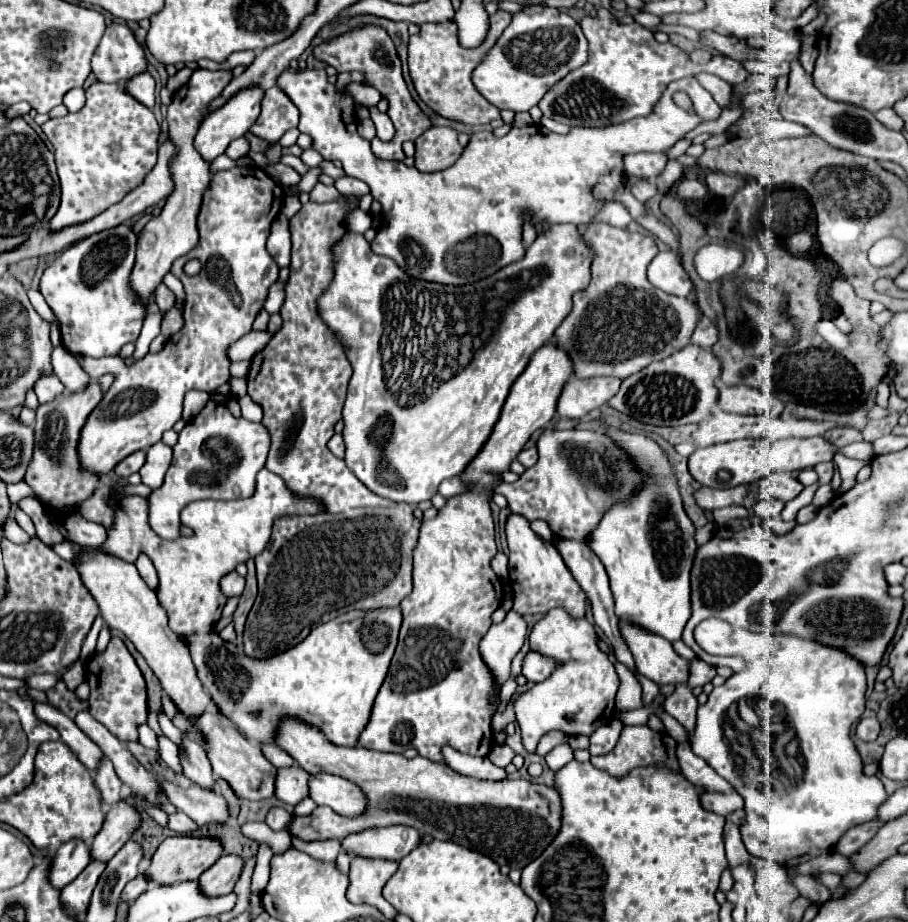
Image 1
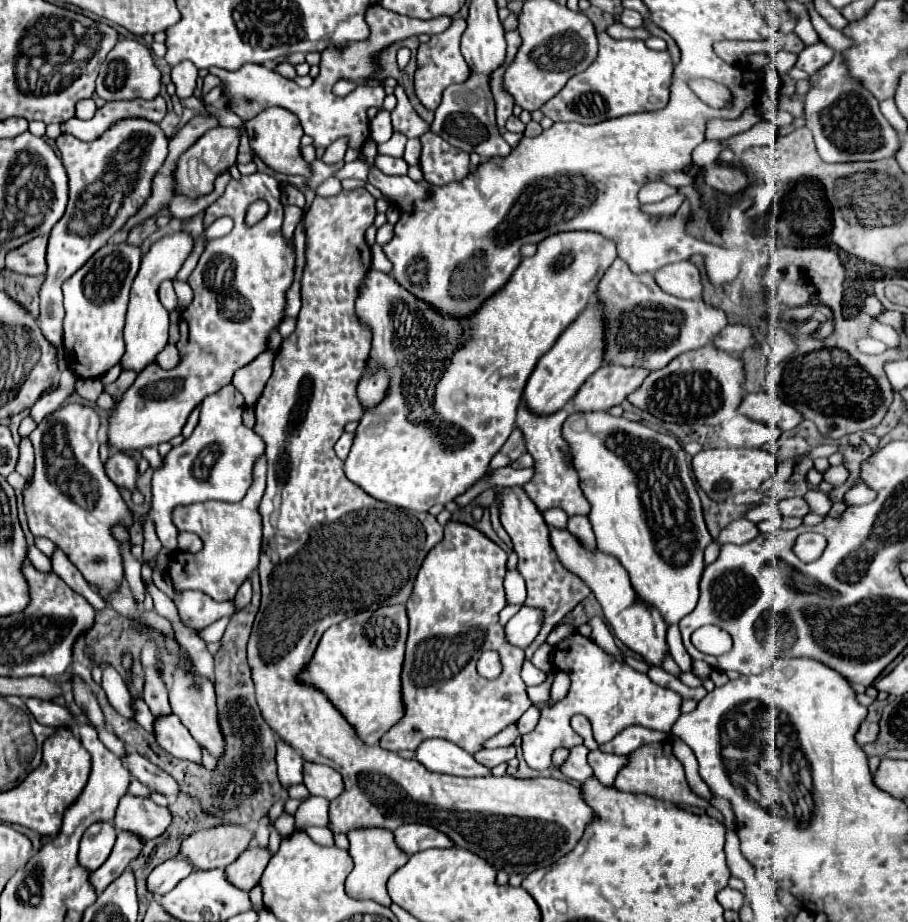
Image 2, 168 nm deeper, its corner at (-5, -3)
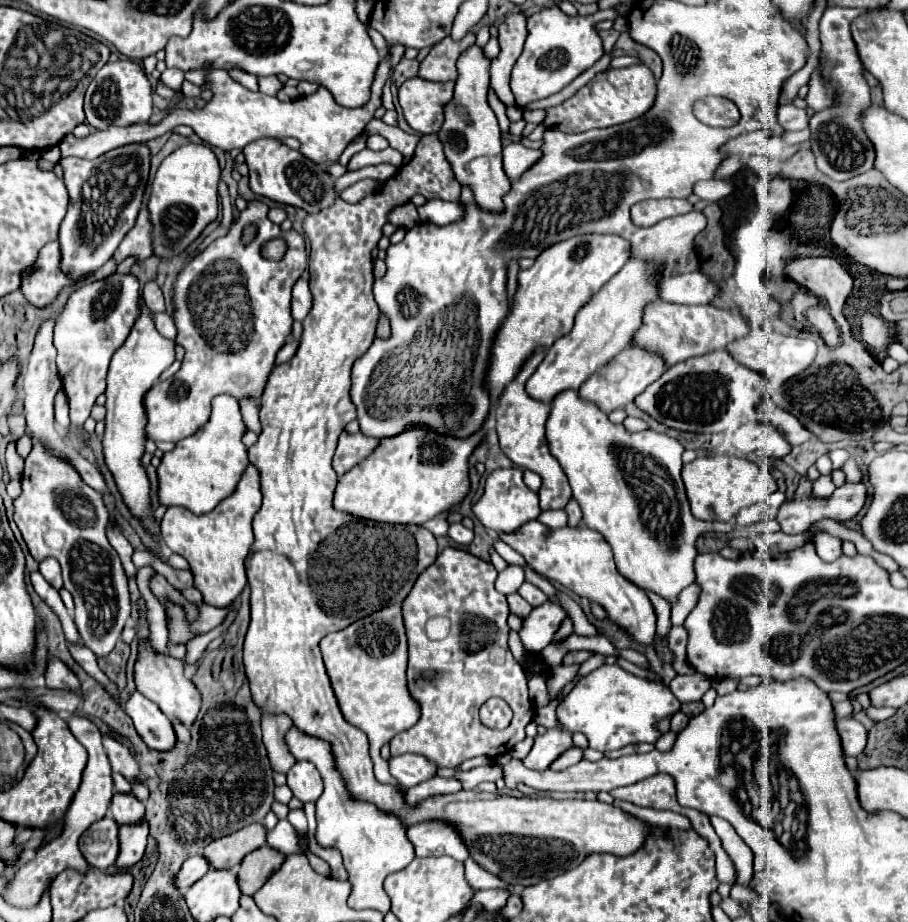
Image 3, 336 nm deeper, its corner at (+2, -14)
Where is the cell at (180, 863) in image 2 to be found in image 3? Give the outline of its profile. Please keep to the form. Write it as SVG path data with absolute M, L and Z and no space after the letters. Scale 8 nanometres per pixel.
M191 856L183 862L183 868L175 874L175 888L185 890L191 884L195 884L205 872L209 870L209 864L203 856Z

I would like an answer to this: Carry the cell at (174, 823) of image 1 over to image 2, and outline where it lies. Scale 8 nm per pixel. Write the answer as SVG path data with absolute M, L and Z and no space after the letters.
M130 793L120 799L114 817L114 825L118 831L130 829L132 833L138 833L138 837L142 837L144 841L160 837L170 823L172 815L166 807L158 807L154 801L146 797L134 797Z

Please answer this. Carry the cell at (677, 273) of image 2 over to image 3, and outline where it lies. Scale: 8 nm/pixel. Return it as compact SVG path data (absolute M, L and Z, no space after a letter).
M699 270L665 278L659 284L659 298L675 304L709 304L715 294L717 286Z

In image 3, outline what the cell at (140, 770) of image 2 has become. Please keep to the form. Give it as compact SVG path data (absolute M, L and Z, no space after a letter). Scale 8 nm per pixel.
M103 736L103 746L107 750L109 762L113 772L119 772L121 776L125 776L131 784L135 784L135 780L143 780L139 764L135 760L135 756L131 754L131 750L127 746L123 746L121 742L117 742L111 736Z

